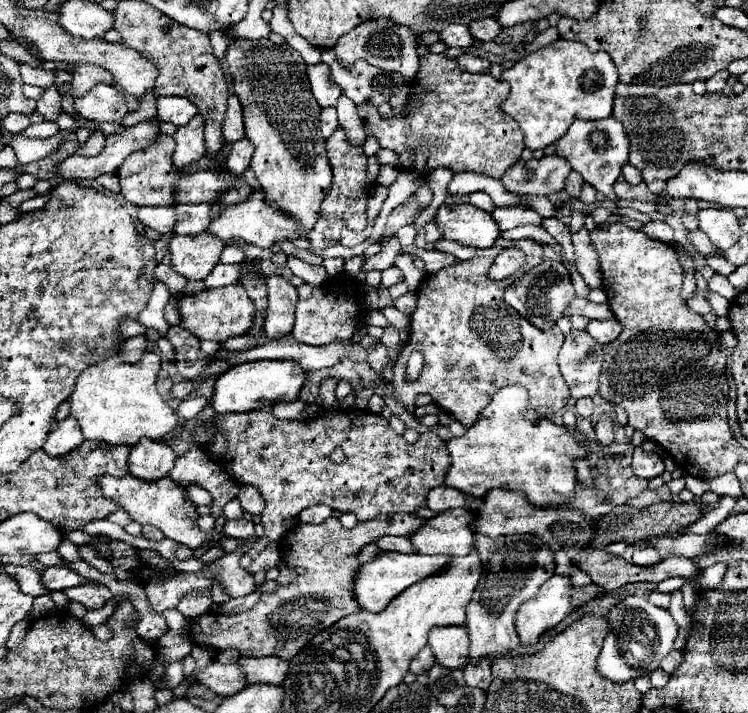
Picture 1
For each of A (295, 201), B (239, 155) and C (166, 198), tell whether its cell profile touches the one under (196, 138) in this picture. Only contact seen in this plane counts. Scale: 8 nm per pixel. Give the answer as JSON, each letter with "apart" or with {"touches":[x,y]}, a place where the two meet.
{"A":"apart","B":"apart","C":{"touches":[173,153]}}

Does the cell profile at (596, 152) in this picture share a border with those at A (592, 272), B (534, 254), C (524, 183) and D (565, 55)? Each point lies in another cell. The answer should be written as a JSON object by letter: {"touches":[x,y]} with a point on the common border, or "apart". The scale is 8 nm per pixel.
{"A":"apart","B":"apart","C":{"touches":[565,159]},"D":{"touches":[580,119]}}

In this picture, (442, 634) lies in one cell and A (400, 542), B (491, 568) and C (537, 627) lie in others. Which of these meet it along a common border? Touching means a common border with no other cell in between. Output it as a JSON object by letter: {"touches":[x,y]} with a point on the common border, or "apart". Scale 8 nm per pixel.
{"A":"apart","B":{"touches":[469,643]},"C":"apart"}

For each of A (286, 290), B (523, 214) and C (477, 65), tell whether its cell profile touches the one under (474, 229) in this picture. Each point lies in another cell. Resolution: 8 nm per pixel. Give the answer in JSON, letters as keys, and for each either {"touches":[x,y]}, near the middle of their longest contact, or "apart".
{"A":"apart","B":{"touches":[495,221]},"C":"apart"}

